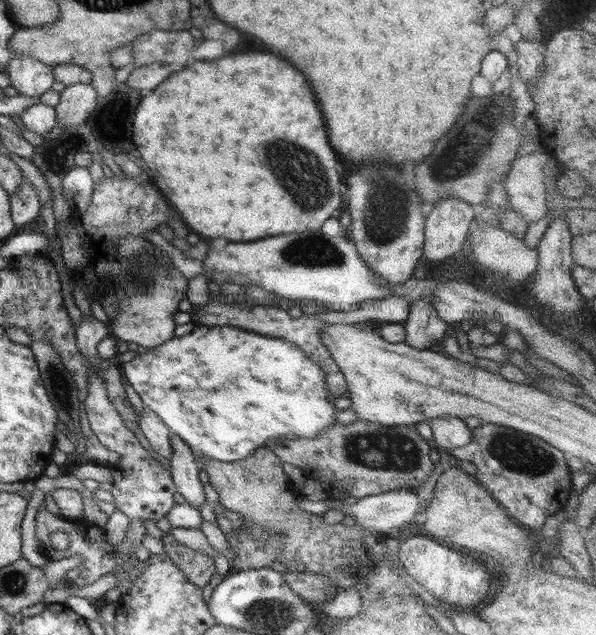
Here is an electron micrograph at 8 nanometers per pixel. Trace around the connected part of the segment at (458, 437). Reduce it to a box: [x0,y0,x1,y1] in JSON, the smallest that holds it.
[425,417,473,452]

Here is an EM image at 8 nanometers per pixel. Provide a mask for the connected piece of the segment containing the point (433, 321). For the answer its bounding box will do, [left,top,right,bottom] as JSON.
[403,298,450,349]

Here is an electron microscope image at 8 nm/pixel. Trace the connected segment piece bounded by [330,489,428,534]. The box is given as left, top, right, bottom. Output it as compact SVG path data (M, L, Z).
M417 489L414 491L390 491L367 496L355 501L330 499L330 509L342 509L360 526L376 532L388 533L392 528L404 529L412 522L419 523L427 504L420 507Z

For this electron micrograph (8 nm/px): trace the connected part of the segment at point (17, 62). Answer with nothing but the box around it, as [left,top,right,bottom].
[7,55,53,97]

